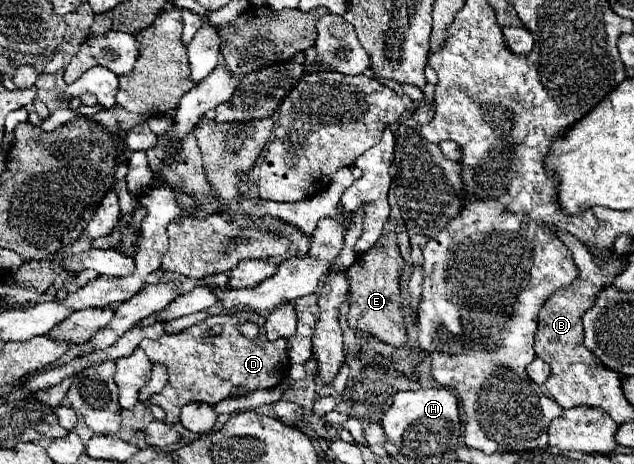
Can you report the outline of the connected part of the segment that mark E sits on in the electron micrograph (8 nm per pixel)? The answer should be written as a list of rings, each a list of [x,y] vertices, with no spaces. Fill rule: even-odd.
[[[388,221],[378,241],[366,253],[362,253],[354,261],[354,265],[346,271],[348,283],[350,283],[350,295],[348,295],[350,327],[362,333],[374,333],[378,339],[394,347],[402,347],[406,343],[406,327],[404,327],[404,317],[400,309],[400,281],[398,281],[402,267],[404,267],[404,259],[398,251],[394,225]]]

